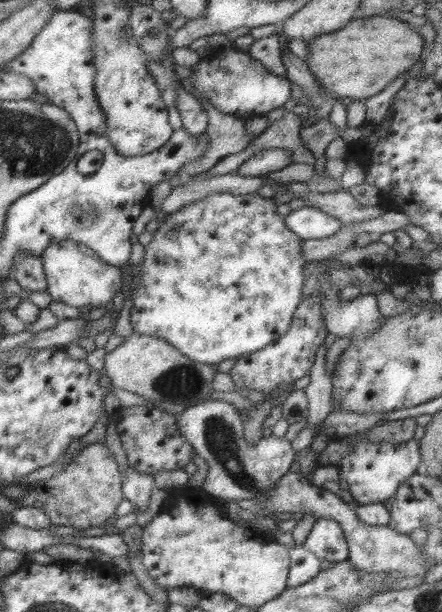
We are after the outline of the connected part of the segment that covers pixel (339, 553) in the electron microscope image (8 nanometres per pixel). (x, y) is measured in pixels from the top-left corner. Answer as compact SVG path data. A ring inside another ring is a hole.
M329 519L315 520L302 547L314 554L319 561L343 562L348 557L348 546L341 526Z

